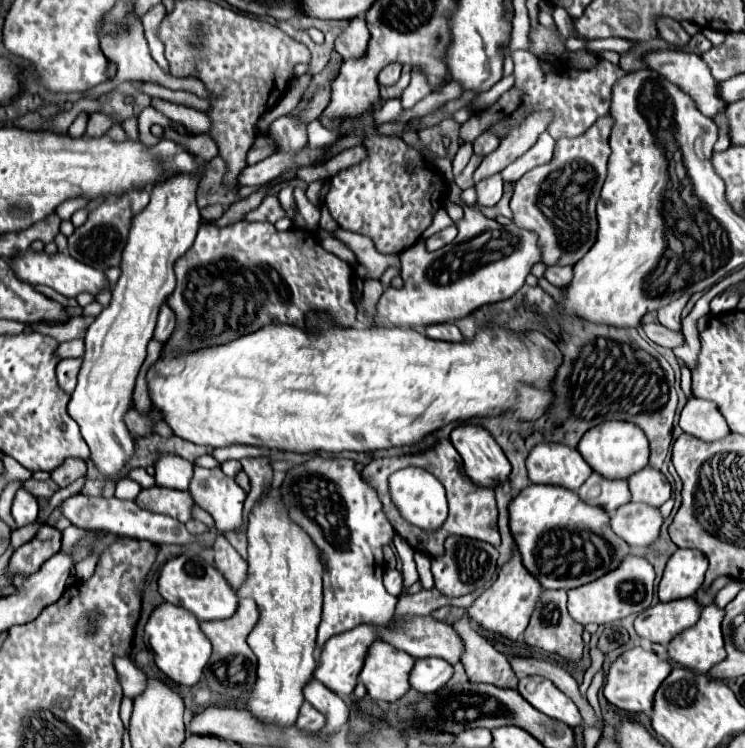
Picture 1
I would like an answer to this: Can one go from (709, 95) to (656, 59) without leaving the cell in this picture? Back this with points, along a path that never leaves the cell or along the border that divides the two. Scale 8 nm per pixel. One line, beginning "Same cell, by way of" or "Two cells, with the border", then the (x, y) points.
Same cell, by way of (680, 60)

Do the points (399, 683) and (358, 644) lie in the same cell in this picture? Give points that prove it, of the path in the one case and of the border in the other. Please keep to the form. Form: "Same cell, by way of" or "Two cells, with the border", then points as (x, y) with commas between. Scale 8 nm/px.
Two cells, with the border (359, 681), (359, 675), (361, 674), (369, 649), (373, 646), (373, 643), (375, 641), (380, 640)

